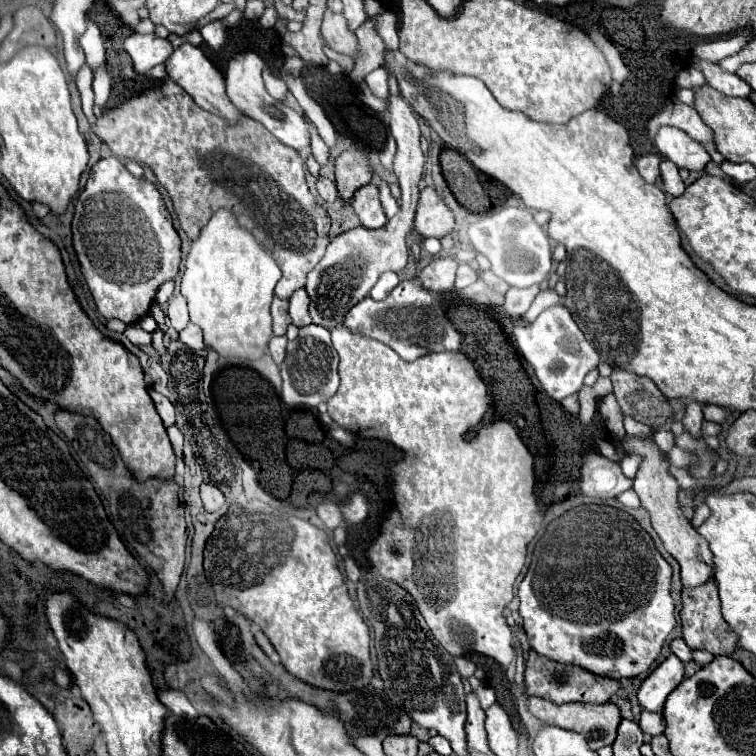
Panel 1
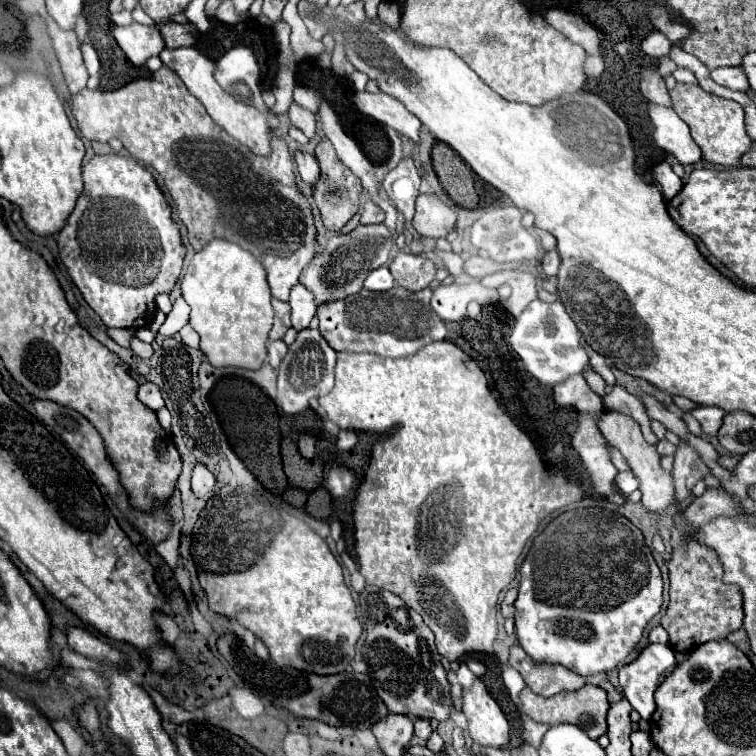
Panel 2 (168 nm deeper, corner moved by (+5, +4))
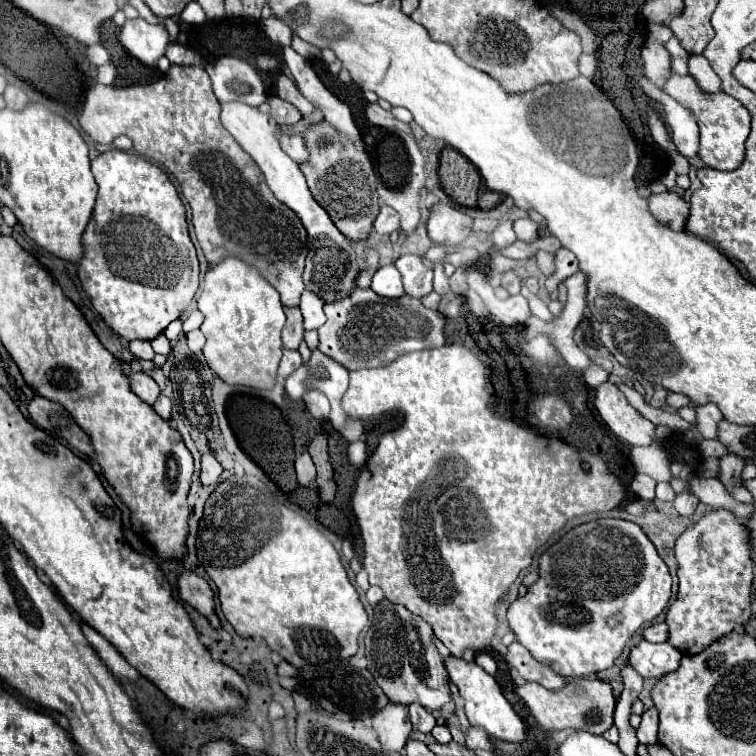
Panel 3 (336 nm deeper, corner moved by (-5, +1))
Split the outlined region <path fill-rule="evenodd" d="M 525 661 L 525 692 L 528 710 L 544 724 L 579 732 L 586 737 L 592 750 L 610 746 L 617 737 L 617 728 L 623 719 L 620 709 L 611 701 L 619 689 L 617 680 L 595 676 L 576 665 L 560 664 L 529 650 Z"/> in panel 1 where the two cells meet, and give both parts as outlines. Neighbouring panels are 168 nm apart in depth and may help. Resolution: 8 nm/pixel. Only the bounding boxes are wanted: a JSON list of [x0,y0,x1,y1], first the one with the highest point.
[[525,650,619,704],[528,696,623,751]]

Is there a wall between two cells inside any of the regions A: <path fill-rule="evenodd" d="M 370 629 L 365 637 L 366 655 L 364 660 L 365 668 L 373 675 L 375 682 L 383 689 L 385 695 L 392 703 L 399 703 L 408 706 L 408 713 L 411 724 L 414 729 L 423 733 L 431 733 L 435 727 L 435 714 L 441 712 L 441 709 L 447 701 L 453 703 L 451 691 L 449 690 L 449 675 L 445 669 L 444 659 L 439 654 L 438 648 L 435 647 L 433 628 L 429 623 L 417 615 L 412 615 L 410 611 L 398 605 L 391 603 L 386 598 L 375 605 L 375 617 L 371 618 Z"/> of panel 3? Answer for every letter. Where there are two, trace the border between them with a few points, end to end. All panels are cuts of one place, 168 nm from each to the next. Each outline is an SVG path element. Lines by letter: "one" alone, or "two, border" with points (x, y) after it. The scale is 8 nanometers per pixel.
A: two, border (407, 705), (414, 701), (419, 702), (435, 713)

